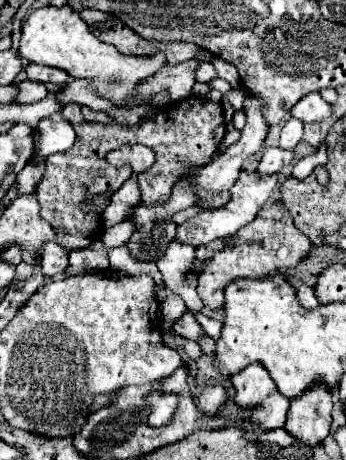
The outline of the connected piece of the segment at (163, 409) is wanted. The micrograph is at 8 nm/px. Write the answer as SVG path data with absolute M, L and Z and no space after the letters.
M154 388L150 394L146 394L142 400L144 400L146 408L150 410L150 414L148 414L148 426L166 426L166 424L170 424L172 418L174 418L174 414L176 414L176 410L178 410L178 398L180 398L178 394L166 394L160 388Z

